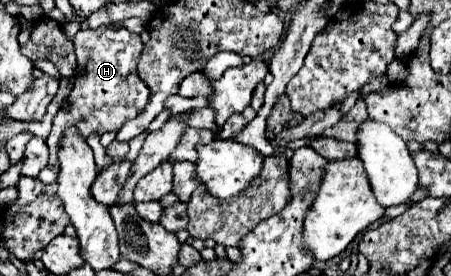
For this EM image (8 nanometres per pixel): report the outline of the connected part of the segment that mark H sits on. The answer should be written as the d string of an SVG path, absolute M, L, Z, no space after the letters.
M106 25L94 31L78 31L72 41L78 57L78 67L74 73L76 83L68 95L70 107L62 107L58 111L58 115L54 117L52 133L46 139L50 147L50 161L48 167L38 175L38 179L44 183L54 183L58 179L58 151L66 129L76 127L84 139L88 139L92 133L104 135L106 131L116 131L126 121L134 119L138 113L144 111L144 107L150 101L150 89L138 75L138 61L144 51L144 43L138 33L132 33L126 27Z

